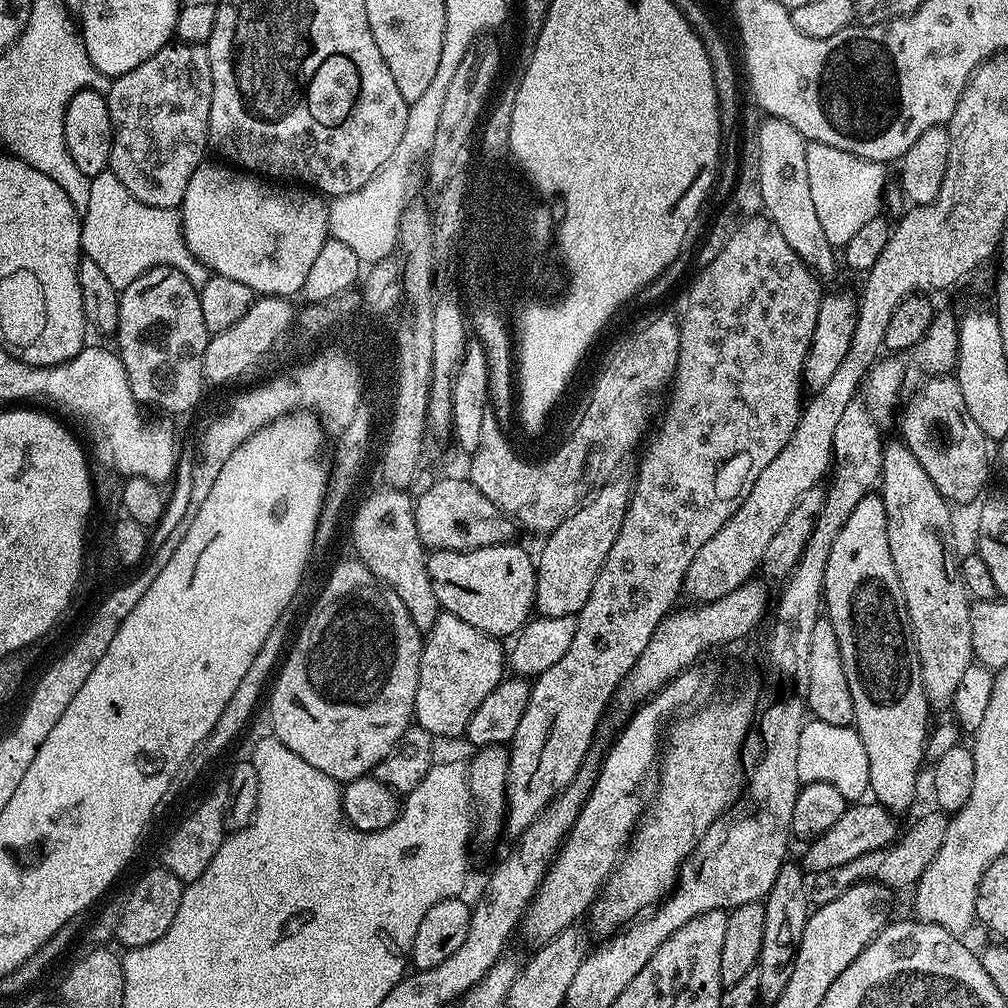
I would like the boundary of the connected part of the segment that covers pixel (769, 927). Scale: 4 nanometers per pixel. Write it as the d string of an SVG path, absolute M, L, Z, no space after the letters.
M786 862L781 866L778 878L774 878L774 886L763 901L766 930L762 930L762 950L755 971L758 974L760 1000L768 1006L779 998L782 990L786 990L790 974L794 974L798 946L802 946L802 930L806 930L806 922L810 915L809 877L799 863L792 863Z

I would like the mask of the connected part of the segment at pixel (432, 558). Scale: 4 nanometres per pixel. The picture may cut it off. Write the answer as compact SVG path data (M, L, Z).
M516 542L456 552L445 548L428 556L428 573L441 609L470 622L488 636L515 637L528 623L536 602L536 560Z

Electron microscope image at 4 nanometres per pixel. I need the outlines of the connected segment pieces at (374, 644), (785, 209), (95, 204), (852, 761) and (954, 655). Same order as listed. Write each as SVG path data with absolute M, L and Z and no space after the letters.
M351 559L342 561L340 565L337 563L327 575L327 584L321 589L315 604L303 617L302 623L299 625L300 633L295 633L294 639L275 673L274 683L270 688L272 697L268 700L268 716L272 719L271 735L282 741L290 750L294 750L294 754L298 754L298 758L310 762L310 766L314 770L322 770L322 774L334 778L337 782L347 782L359 776L369 775L376 764L391 755L393 749L403 738L404 732L414 724L416 714L414 698L418 694L420 651L424 648L422 629L414 624L414 618L410 616L410 610L406 610L402 598L398 598L398 594L394 594L394 590L390 586L383 584L360 559Z
M765 117L764 122L761 124L758 130L758 145L756 145L756 151L759 154L759 177L761 179L761 189L762 189L762 202L764 203L763 211L766 213L769 220L773 224L778 226L778 230L782 230L782 238L786 238L786 242L790 242L790 248L794 250L800 258L806 262L806 266L812 269L817 276L821 278L827 278L827 276L832 276L836 272L836 260L838 264L838 256L834 253L834 245L826 238L826 234L822 234L822 222L818 222L818 213L814 210L814 197L810 195L810 178L807 177L807 163L806 163L806 148L807 141L804 136L798 134L798 130L794 129L790 123L787 123L784 119L778 119L776 117Z
M111 170L99 172L90 179L90 206L82 213L80 247L83 255L106 273L110 286L118 290L158 266L170 266L186 274L186 282L197 290L206 286L210 275L206 265L196 260L186 246L179 211L144 205L118 182Z
M815 718L805 721L798 740L798 778L802 784L827 782L837 786L844 800L861 801L870 790L870 768L866 748L855 727L835 726Z
M902 442L885 443L882 454L882 470L878 495L884 500L886 510L886 538L890 538L890 558L894 558L894 570L902 586L902 598L906 598L908 621L912 636L916 639L916 653L922 670L922 686L926 686L928 707L933 713L944 712L953 707L958 686L966 670L974 662L972 655L972 604L964 579L960 573L958 556L952 553L944 532L952 528L952 512L944 495L930 482L930 474L922 470L922 462Z

